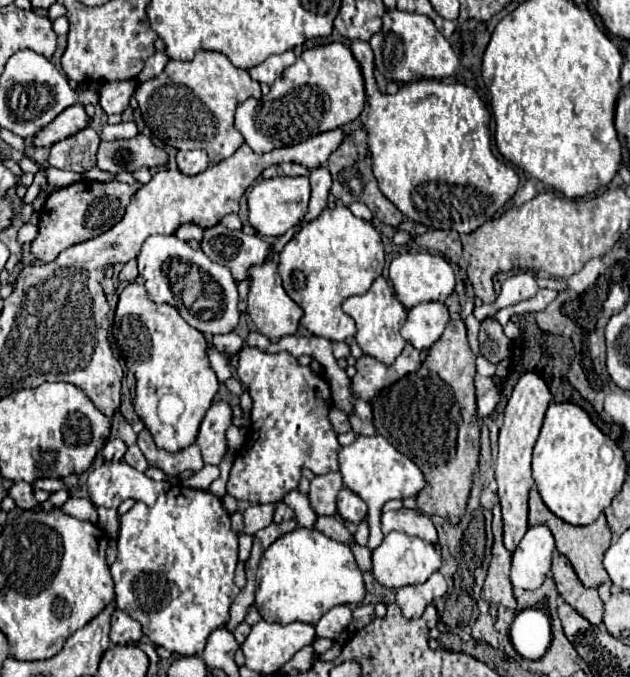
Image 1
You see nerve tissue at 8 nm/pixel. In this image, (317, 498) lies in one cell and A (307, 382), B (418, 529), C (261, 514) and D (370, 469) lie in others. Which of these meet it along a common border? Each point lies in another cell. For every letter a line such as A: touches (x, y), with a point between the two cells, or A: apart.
A: touches (326, 473)
B: apart
C: apart
D: touches (341, 477)

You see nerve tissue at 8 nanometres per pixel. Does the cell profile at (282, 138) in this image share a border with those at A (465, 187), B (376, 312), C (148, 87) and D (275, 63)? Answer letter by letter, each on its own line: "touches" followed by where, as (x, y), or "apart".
A: touches (360, 72)
B: apart
C: touches (234, 115)
D: touches (284, 70)

